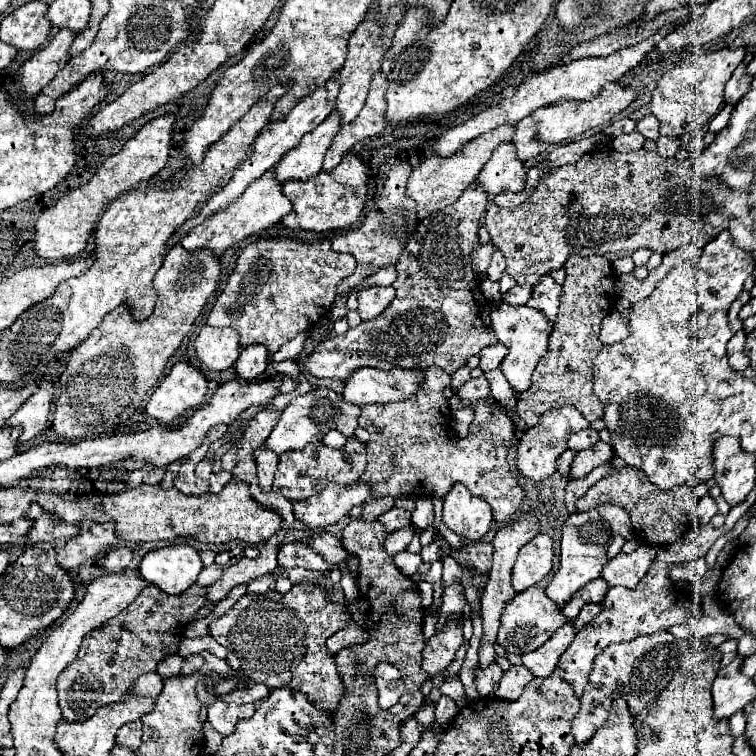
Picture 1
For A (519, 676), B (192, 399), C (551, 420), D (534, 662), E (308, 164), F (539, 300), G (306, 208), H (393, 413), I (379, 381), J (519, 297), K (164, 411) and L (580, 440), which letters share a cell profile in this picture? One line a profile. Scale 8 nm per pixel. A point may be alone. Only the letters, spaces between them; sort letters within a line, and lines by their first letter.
A
B K
C
D
E
F
G
H
I
J
L

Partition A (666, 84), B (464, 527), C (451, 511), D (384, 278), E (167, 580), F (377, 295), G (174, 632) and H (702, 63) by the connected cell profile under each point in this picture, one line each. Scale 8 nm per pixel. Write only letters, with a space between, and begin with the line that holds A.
A H
B C
D
E
F
G

